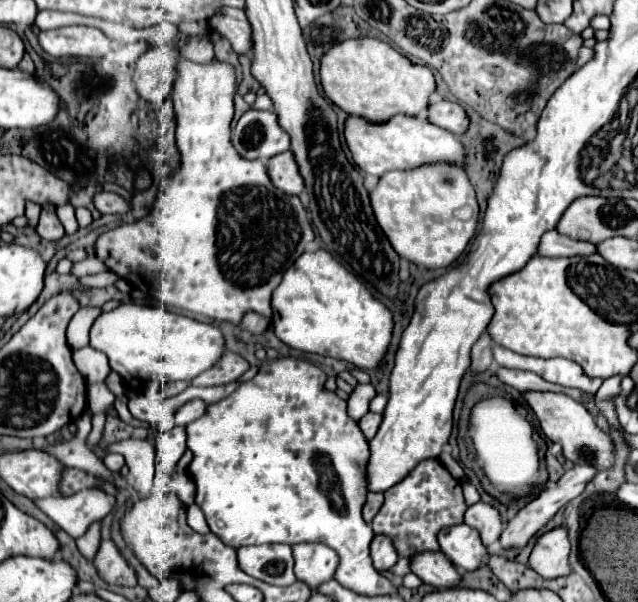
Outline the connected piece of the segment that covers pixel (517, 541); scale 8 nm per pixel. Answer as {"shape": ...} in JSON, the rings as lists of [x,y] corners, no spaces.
{"shape":[[[590,463],[574,465],[572,469],[568,469],[568,471],[560,477],[560,481],[558,481],[554,487],[541,490],[540,495],[538,495],[534,501],[530,501],[524,509],[520,509],[520,511],[508,521],[506,529],[504,529],[502,535],[500,535],[502,547],[504,547],[504,549],[522,549],[522,547],[526,547],[528,541],[558,513],[560,507],[564,507],[570,499],[578,497],[578,495],[584,491],[584,487],[594,479],[596,473],[598,473],[598,469],[596,469],[594,465],[590,465]]]}

